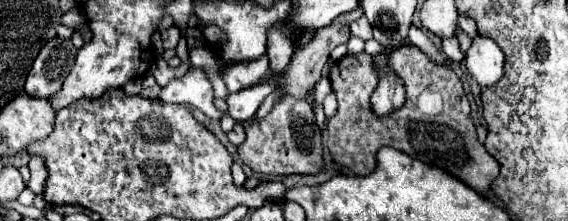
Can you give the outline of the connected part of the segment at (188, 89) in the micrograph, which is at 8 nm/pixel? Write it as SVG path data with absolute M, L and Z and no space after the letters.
M191 68L191 72L187 72L187 76L181 80L171 80L167 88L161 88L157 100L171 104L191 104L213 120L221 120L225 116L213 106L213 86L199 68Z

